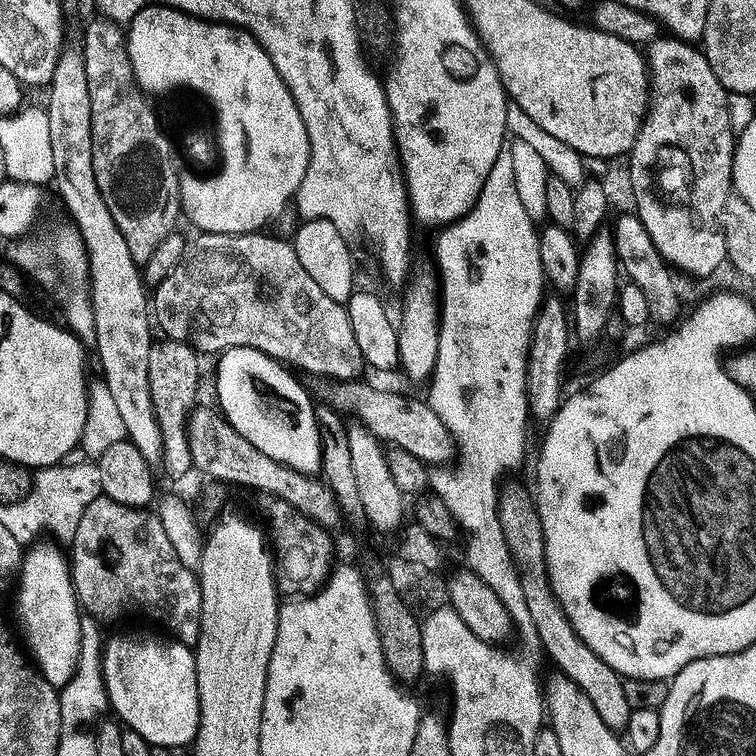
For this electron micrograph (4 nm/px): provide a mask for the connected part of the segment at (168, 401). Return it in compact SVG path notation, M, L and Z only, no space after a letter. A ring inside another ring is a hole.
M160 338L153 343L150 350L150 393L153 395L153 406L157 422L161 426L162 446L164 447L163 471L168 471L172 478L186 474L193 468L190 438L188 437L188 420L198 407L196 395L200 392L200 360L195 348L177 340Z

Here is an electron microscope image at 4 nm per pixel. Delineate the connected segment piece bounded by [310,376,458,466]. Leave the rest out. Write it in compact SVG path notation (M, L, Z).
M314 376L310 380L310 391L321 405L335 408L341 414L354 412L355 419L367 425L385 445L406 450L406 454L414 454L414 458L418 458L424 464L448 466L457 459L456 437L428 402L423 399L408 401L396 392L379 392L378 389L364 383L337 382L327 380L325 376Z

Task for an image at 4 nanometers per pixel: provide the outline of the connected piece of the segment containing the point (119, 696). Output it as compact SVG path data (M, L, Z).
M118 636L107 641L104 647L103 660L103 678L104 684L107 687L108 701L113 713L116 712L119 718L125 723L124 726L129 731L134 731L142 735L148 744L153 748L160 750L160 748L182 748L193 745L197 738L197 732L200 729L201 722L201 700L198 698L198 682L197 682L197 662L195 651L186 647L180 641L174 638L154 638L152 636L146 638L144 636Z

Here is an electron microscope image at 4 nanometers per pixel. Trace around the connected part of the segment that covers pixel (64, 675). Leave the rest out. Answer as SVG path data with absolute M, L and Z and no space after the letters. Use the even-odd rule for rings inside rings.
M33 547L32 553L27 553L26 559L22 564L22 571L18 576L18 588L20 584L20 620L24 623L24 636L28 639L27 647L30 649L30 656L33 661L38 665L38 671L46 678L46 682L50 682L50 686L54 686L58 690L62 690L72 681L72 676L76 672L76 663L80 661L80 643L82 642L82 634L84 633L84 627L82 625L82 609L80 602L76 598L76 587L72 585L72 569L70 567L70 560L67 555L64 556L54 548L36 548Z

